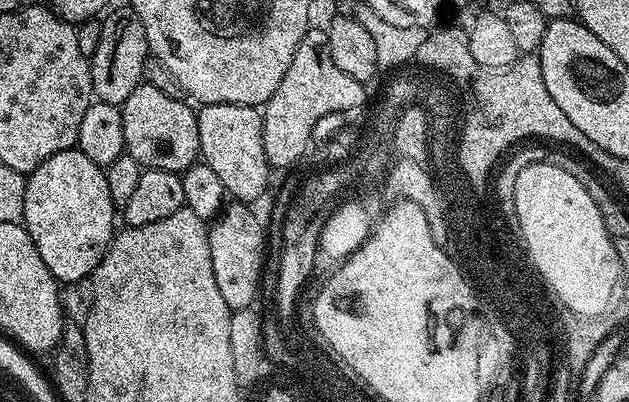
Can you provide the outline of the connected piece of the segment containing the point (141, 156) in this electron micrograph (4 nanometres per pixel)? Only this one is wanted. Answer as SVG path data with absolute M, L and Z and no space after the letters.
M146 84L134 88L123 102L125 153L133 156L141 168L179 174L195 165L200 157L197 114L185 103L183 98L165 96L165 92Z

